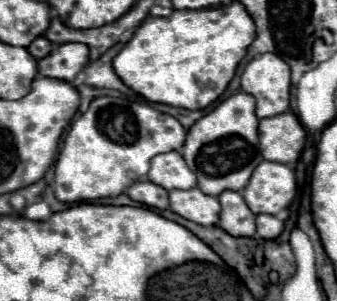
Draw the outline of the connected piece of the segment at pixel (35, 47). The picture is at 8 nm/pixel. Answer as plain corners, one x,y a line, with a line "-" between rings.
40,36
40,38
36,38
30,46
28,46
28,52
34,56
34,58
44,58
44,56
48,56
50,52
52,52
52,48
54,48
54,44
48,40
48,38
44,38
44,36

